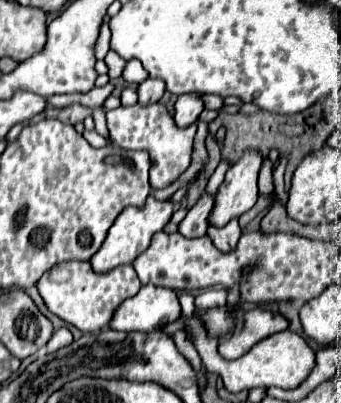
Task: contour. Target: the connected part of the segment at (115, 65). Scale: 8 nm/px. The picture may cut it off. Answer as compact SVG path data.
M111 50L111 52L107 52L105 62L107 62L107 66L109 66L109 78L119 78L121 72L123 72L125 60L123 60L115 50Z

